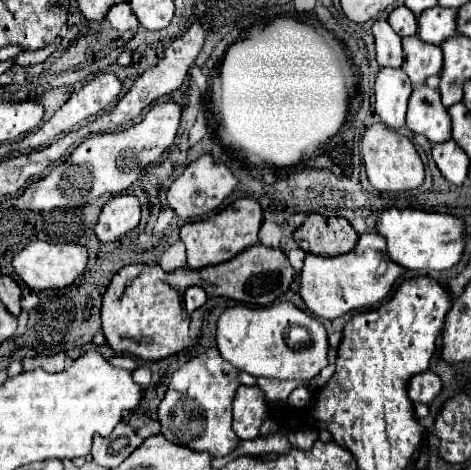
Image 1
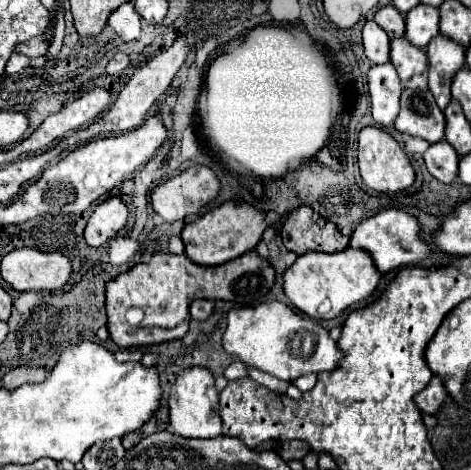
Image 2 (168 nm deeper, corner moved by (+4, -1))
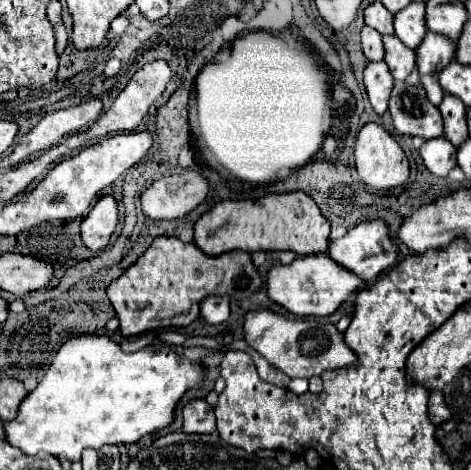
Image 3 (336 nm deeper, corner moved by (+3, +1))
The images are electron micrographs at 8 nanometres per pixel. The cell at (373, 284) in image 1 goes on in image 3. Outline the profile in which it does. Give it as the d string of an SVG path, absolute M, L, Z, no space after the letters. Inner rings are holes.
M328 255L298 257L290 265L278 263L268 271L268 295L272 301L300 317L332 315L362 285L364 281L356 279L356 275L348 273L348 269L342 269L342 265L336 265Z

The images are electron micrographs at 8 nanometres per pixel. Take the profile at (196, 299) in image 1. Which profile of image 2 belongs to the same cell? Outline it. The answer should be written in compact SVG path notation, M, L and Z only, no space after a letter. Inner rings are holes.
M197 299L191 303L191 315L193 319L199 319L199 321L205 321L211 317L215 309L215 301L207 301L207 299Z

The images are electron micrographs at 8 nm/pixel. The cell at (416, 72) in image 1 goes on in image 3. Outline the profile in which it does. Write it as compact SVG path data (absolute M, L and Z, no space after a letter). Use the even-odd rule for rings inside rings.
M386 35L384 37L384 49L386 49L384 61L388 63L392 77L396 81L404 81L412 73L412 69L416 67L414 49L406 47L396 35Z

